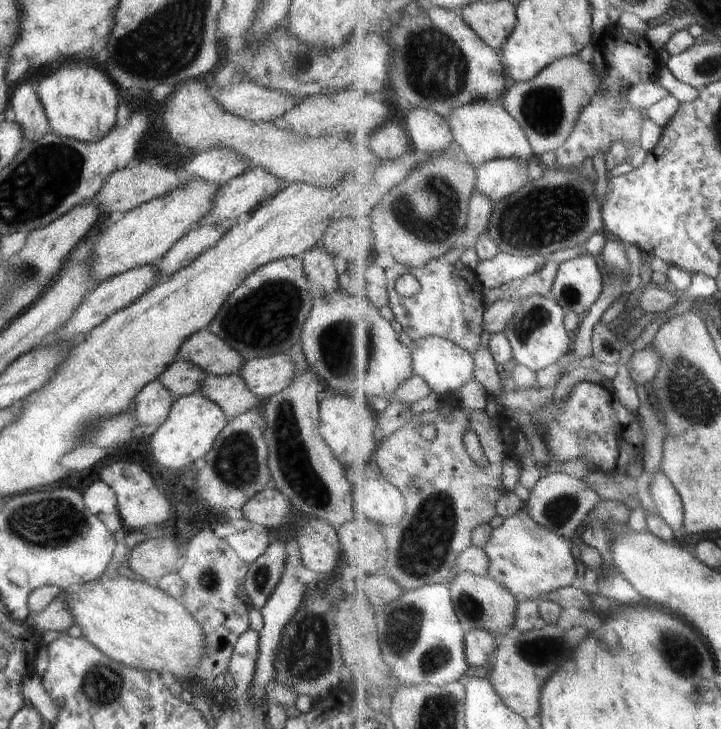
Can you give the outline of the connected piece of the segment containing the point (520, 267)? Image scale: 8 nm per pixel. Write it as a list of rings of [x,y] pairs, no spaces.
[[[502,251],[494,259],[481,260],[476,274],[488,289],[504,288],[540,272],[546,267],[547,261],[548,257],[539,253],[526,258]]]

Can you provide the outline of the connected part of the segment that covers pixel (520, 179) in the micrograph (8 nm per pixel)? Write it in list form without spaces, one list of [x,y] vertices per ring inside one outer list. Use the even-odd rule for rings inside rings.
[[[495,159],[477,168],[481,192],[494,202],[524,188],[530,178],[536,178],[529,164],[519,159]]]

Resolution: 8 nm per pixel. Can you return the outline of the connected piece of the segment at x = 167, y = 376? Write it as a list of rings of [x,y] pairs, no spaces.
[[[188,360],[174,361],[159,376],[158,380],[177,397],[200,391],[206,374],[202,368]]]

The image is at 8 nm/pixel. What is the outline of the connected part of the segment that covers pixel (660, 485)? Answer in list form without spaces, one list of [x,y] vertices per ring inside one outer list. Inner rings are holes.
[[[662,470],[651,480],[649,488],[658,514],[682,536],[686,526],[686,510],[683,498],[672,480]]]

